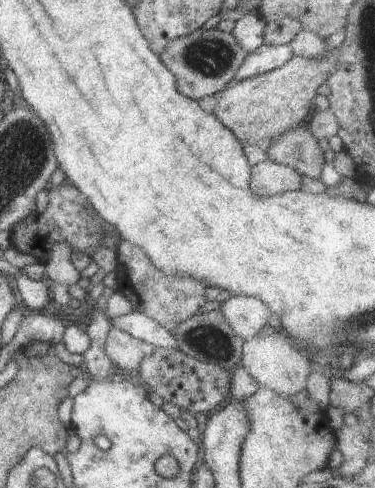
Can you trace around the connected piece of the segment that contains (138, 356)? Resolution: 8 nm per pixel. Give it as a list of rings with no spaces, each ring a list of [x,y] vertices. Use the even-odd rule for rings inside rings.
[[[116,326],[110,328],[105,342],[105,354],[117,370],[139,372],[141,362],[145,362],[155,350],[157,347],[153,344],[135,339]]]

